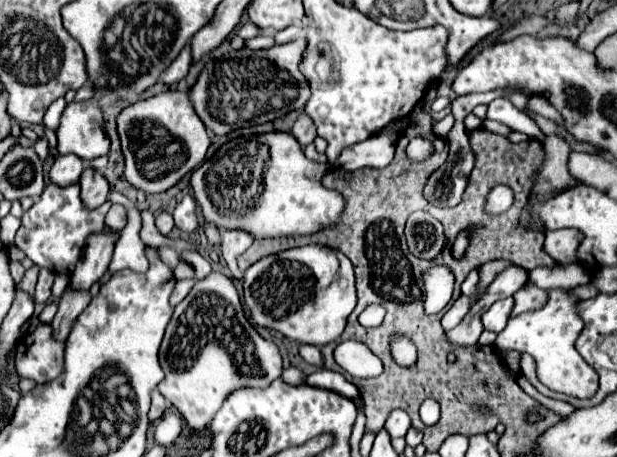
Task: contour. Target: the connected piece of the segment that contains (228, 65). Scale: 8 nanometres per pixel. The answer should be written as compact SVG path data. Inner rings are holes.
M295 39L263 51L245 47L241 51L229 51L221 59L207 61L189 93L189 99L205 127L217 135L225 135L303 109L309 101L309 81L299 71L303 51L305 39Z

